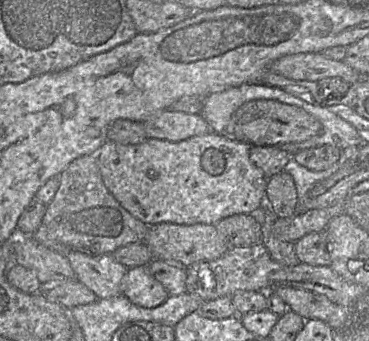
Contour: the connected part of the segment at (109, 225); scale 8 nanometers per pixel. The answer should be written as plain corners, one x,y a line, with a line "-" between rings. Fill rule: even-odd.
97,153
75,159
60,173
59,188
47,205
40,227
31,235
38,243
63,255
71,251
102,255
112,254
132,243
144,242
149,226
125,210
105,187

